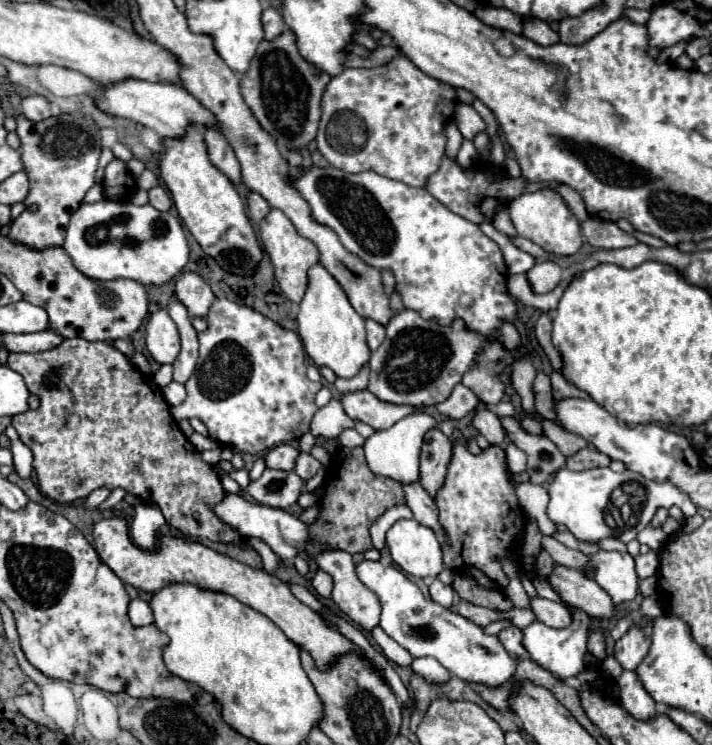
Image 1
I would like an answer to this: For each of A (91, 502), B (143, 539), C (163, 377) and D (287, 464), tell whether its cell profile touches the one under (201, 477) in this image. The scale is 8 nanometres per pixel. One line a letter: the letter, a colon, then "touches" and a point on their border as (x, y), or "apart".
A: touches (95, 489)
B: touches (157, 508)
C: touches (155, 383)
D: apart

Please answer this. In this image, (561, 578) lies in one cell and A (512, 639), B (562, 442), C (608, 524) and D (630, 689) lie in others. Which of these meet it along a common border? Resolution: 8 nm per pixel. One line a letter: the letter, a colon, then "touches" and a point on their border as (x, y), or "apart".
A: apart
B: apart
C: apart
D: apart

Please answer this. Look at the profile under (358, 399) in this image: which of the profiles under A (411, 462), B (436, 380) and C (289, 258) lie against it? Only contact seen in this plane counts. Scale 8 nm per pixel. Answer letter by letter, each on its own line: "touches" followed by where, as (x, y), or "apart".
A: touches (394, 422)
B: touches (388, 402)
C: apart

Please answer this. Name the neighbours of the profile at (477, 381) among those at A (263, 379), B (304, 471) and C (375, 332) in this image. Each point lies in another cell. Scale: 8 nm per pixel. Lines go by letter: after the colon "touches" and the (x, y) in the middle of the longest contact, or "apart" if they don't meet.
A: apart
B: apart
C: apart

